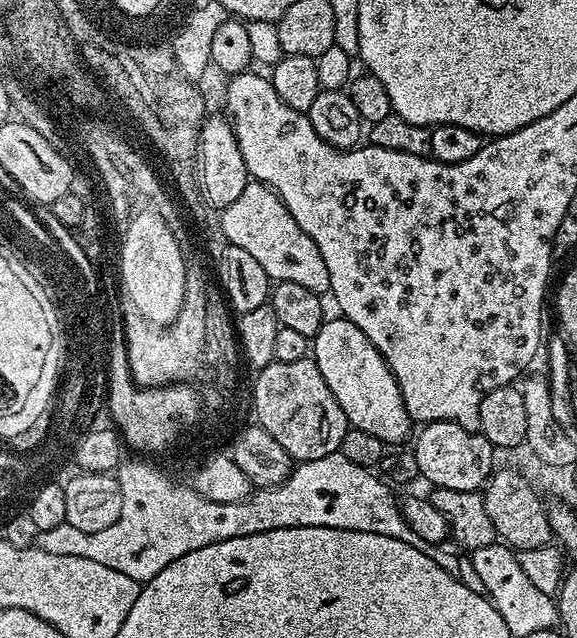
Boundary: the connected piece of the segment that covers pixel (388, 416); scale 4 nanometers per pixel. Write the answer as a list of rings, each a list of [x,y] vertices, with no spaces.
[[[341,315],[323,320],[318,334],[312,339],[312,359],[320,367],[328,391],[336,395],[336,403],[344,407],[346,424],[351,429],[368,431],[387,446],[398,447],[406,436],[411,436],[412,422],[404,405],[398,381],[382,358],[382,352],[370,342],[368,335]]]

